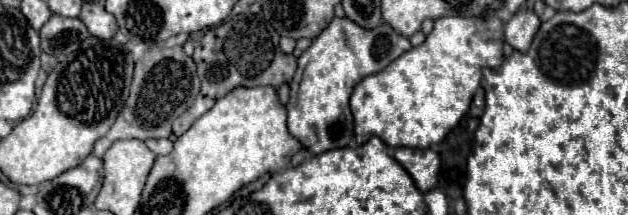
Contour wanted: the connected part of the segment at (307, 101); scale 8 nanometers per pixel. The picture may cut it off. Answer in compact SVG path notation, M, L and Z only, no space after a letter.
M334 18L330 26L312 42L312 46L297 59L297 69L290 83L290 102L286 106L290 134L310 154L348 148L354 138L354 118L348 104L354 86L362 78L386 68L410 48L410 40L398 36L388 24L364 30L350 24L346 18Z

